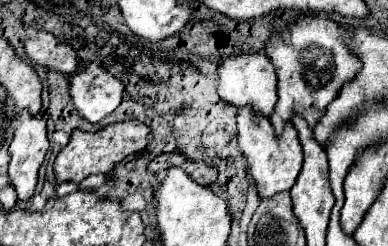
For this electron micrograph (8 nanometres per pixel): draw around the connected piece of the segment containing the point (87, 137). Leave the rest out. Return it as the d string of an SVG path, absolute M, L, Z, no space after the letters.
M118 122L118 124L108 124L102 130L96 132L82 132L74 130L70 136L70 142L60 150L54 162L54 176L56 182L82 182L90 174L108 174L116 162L124 160L128 154L140 152L146 148L146 136L148 136L148 126L140 122Z

